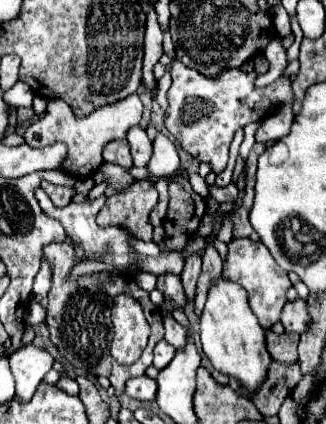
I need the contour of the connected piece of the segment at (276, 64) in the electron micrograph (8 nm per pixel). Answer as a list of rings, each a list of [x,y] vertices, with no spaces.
[[[275,34],[275,38],[267,44],[267,48],[265,48],[263,54],[269,60],[269,70],[263,76],[257,78],[257,82],[255,82],[257,86],[267,86],[269,82],[277,80],[283,74],[283,70],[287,68],[287,64],[289,64],[287,62],[287,50],[283,48],[279,34]]]

